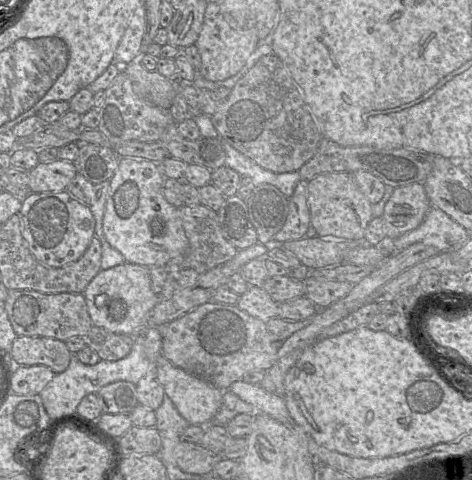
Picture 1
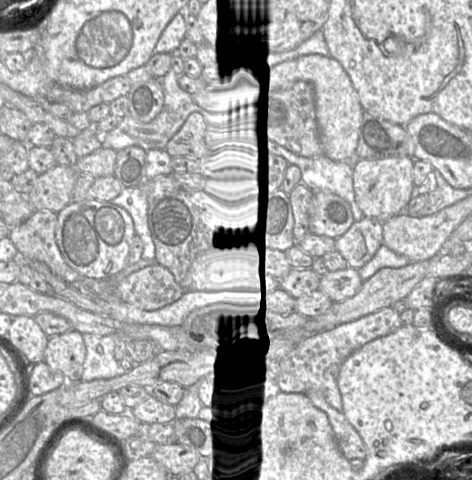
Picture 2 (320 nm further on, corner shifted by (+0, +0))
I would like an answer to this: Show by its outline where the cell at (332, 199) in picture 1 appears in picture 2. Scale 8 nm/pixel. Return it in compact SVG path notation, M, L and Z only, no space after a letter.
M410 156L355 161L353 188L356 203L364 217L384 222L401 213L401 210L412 199L414 162L415 159Z

